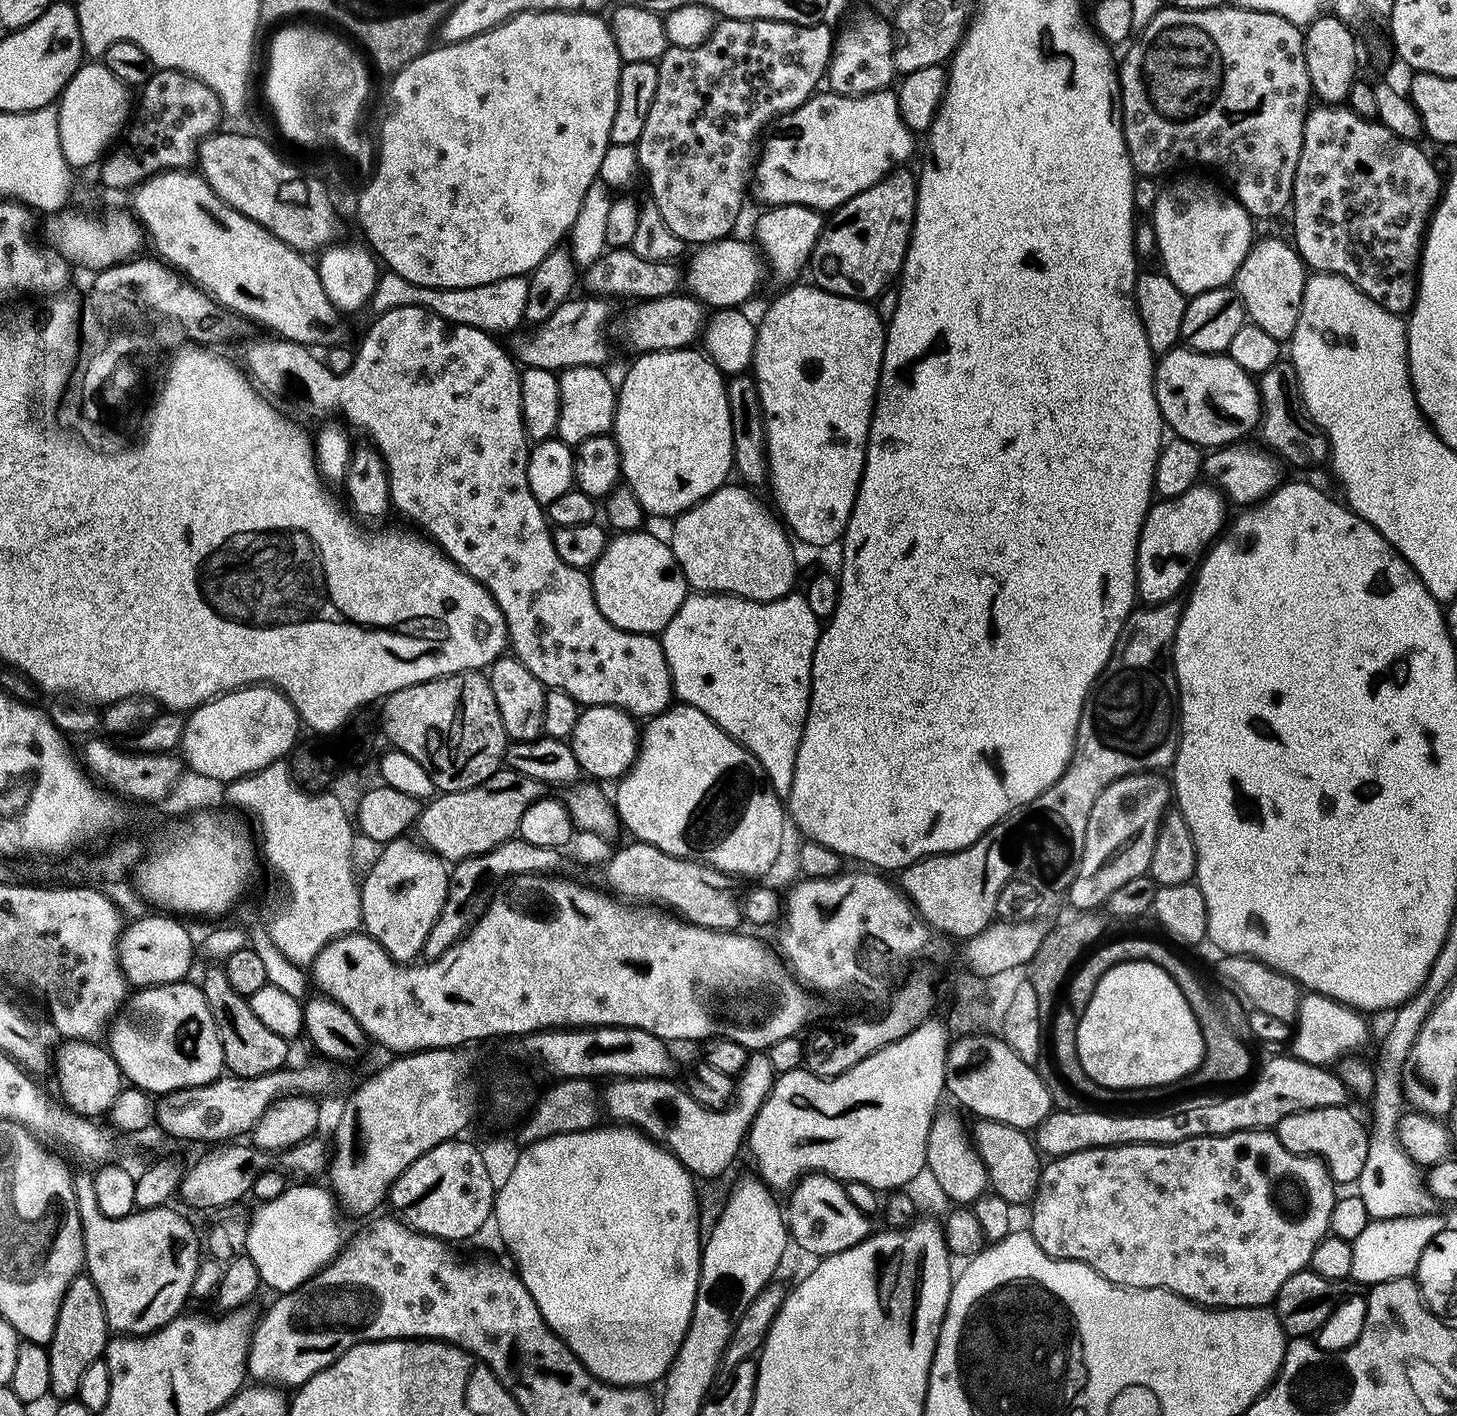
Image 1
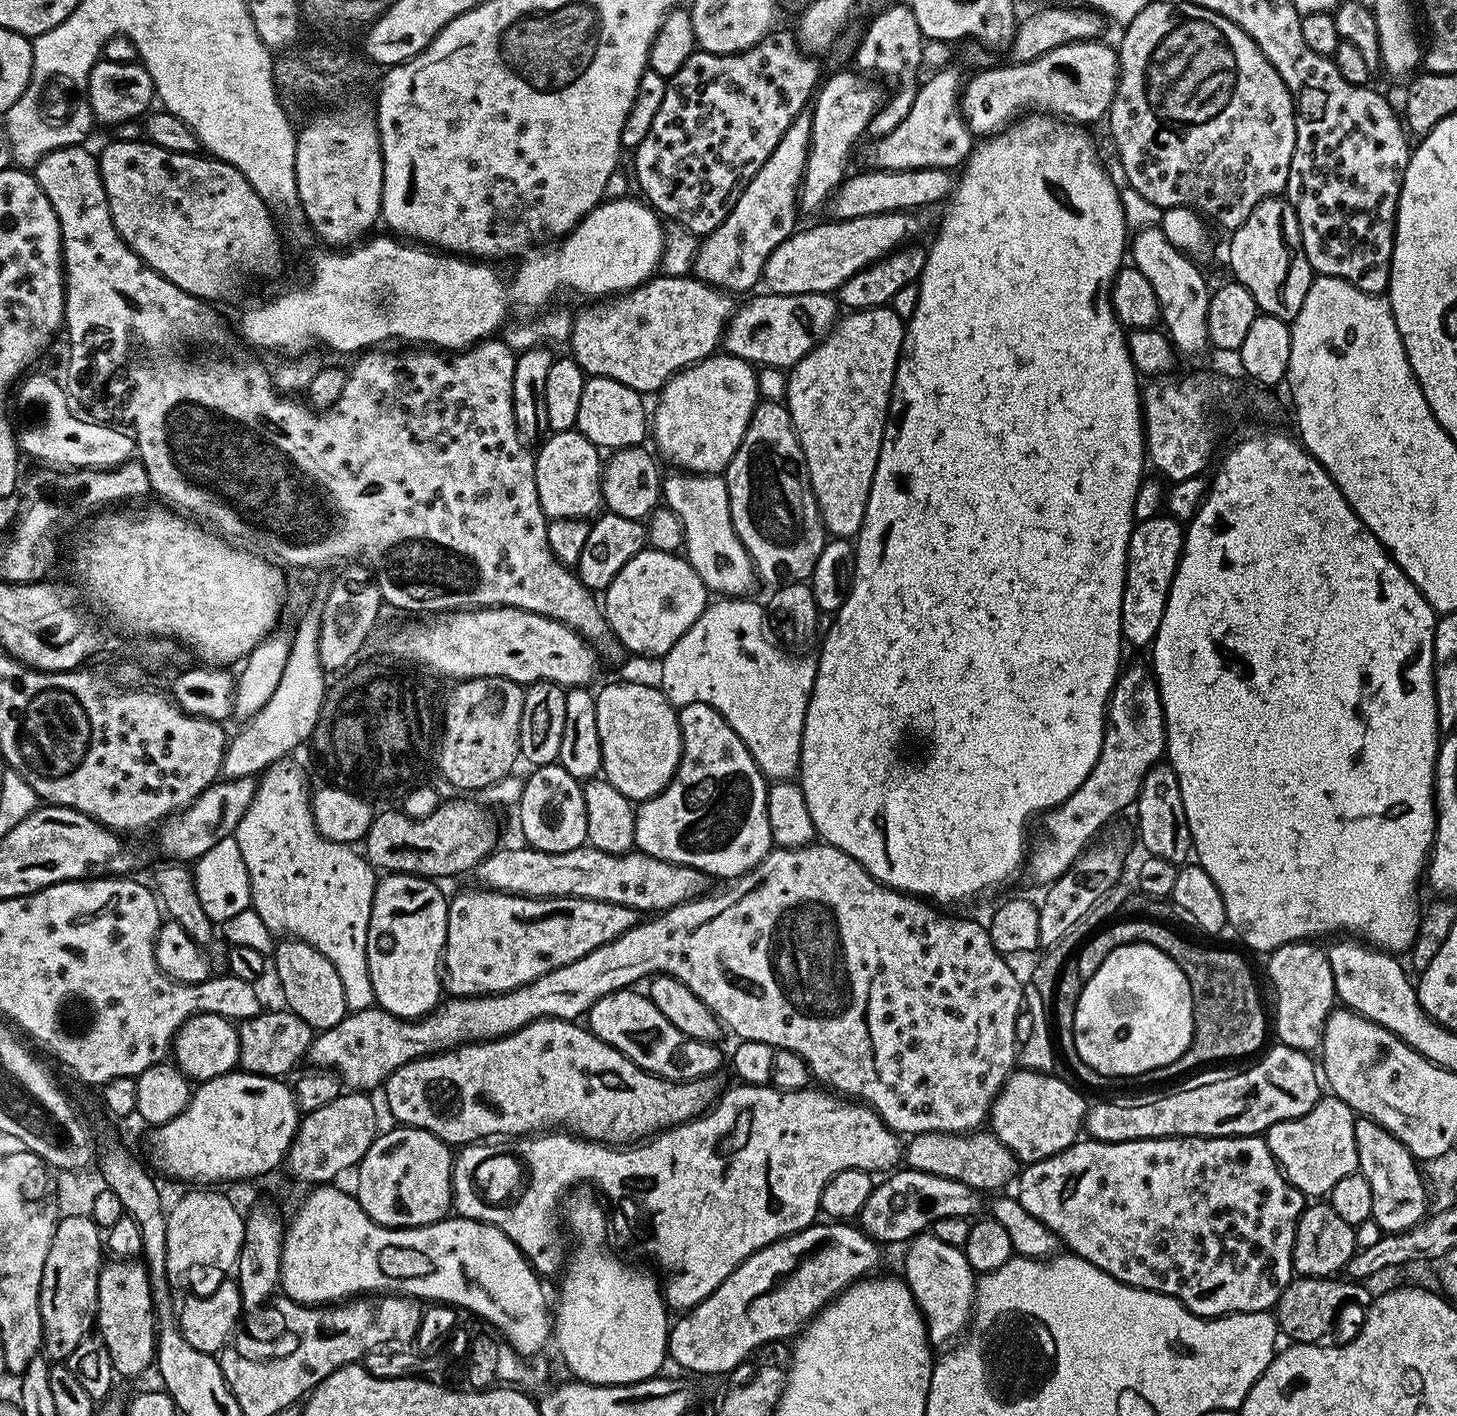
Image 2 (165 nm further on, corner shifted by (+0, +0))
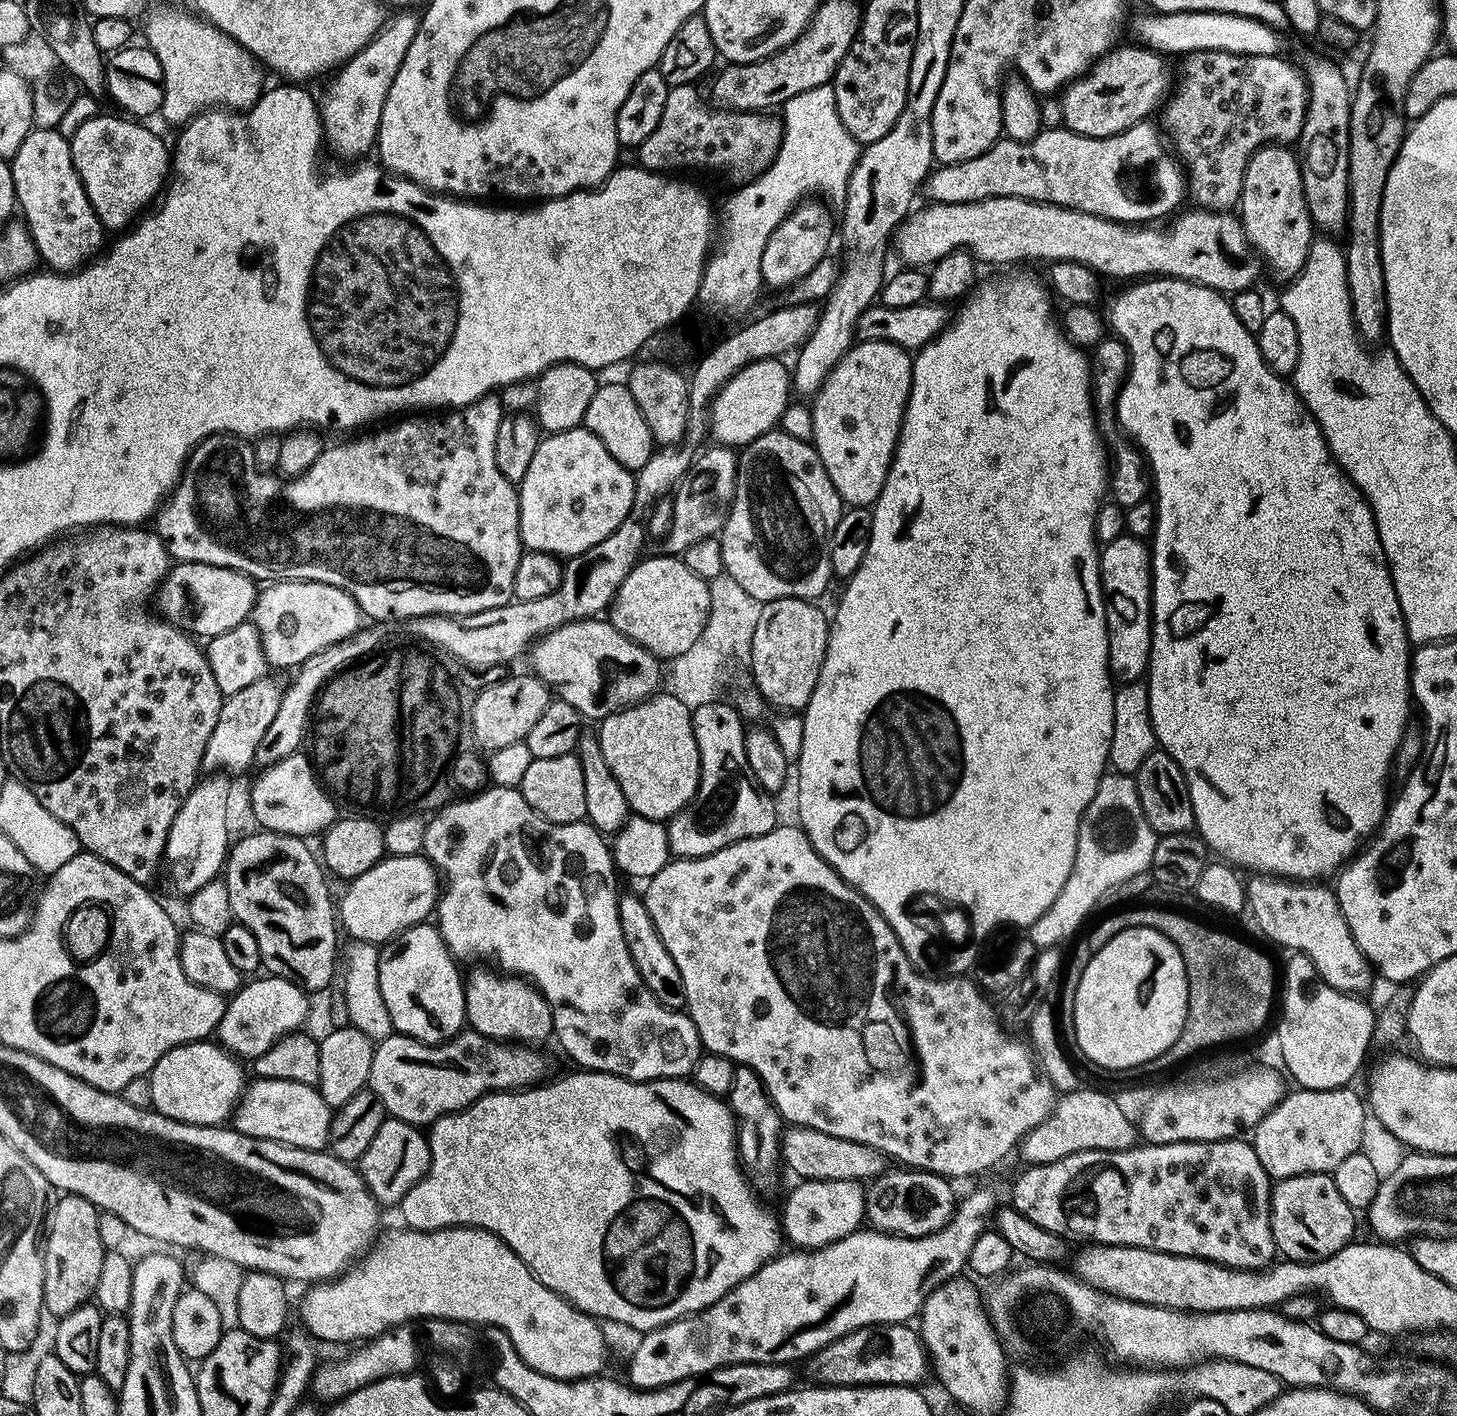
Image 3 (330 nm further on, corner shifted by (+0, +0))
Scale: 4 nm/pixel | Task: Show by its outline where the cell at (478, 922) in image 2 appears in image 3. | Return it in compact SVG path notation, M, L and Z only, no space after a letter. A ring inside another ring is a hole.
M476 966L464 980L464 1015L469 1029L491 1040L515 1042L529 1046L553 1035L552 1007L540 989L527 979L499 971L487 972L487 967Z

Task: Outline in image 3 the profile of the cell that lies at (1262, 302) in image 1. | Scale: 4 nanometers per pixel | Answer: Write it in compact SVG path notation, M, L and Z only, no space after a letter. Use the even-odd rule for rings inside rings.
M1265 146L1252 155L1244 175L1238 219L1251 251L1268 263L1273 278L1284 282L1295 280L1304 269L1314 239L1314 225L1306 206L1300 162L1291 147Z

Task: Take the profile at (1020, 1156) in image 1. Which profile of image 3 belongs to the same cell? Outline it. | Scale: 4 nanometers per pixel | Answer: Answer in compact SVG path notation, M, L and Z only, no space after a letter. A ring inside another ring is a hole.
M792 1126L783 1133L782 1143L780 1145L780 1154L783 1163L789 1164L794 1171L800 1175L801 1181L806 1180L858 1180L869 1182L875 1176L880 1176L884 1172L884 1163L886 1157L883 1152L878 1151L874 1146L866 1146L858 1142L850 1142L846 1138L834 1138L834 1134L826 1134L822 1130L813 1128L802 1128Z

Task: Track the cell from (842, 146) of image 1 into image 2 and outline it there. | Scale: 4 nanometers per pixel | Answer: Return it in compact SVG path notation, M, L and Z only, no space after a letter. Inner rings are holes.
M952 66L933 71L928 81L916 89L916 97L907 105L908 113L895 121L894 127L876 144L876 160L884 170L911 170L913 168L942 168L963 165L974 147L973 133L960 115L958 89L962 80L956 77Z

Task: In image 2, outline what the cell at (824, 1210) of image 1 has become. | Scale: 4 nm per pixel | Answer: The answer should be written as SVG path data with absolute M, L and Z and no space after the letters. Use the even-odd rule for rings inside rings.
M896 1170L889 1180L875 1185L858 1217L859 1227L865 1236L873 1241L885 1240L888 1244L907 1242L919 1232L925 1231L933 1221L947 1216L971 1217L976 1208L977 1193L962 1182L951 1180L945 1176L935 1176L929 1172L913 1172Z

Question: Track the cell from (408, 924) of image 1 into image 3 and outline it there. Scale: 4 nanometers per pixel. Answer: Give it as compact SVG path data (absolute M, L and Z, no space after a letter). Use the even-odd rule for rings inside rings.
M432 922L402 930L380 948L378 986L382 986L382 999L399 1035L424 1044L443 1044L465 1031L464 980L456 967L456 957L446 946L439 927Z

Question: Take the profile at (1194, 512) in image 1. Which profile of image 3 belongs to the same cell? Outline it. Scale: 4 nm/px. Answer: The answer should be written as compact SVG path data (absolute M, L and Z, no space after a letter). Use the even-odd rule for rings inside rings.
M1129 534L1105 543L1102 583L1108 609L1108 667L1117 681L1139 681L1148 671L1152 645L1152 553L1149 545Z

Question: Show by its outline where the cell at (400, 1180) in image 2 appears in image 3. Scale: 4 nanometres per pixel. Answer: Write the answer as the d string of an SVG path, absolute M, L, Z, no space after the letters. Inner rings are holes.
M385 1118L382 1126L378 1126L378 1134L374 1134L374 1142L366 1146L366 1154L362 1154L358 1162L358 1175L364 1179L364 1185L368 1187L377 1204L396 1206L428 1174L431 1164L432 1149L427 1135L417 1125Z

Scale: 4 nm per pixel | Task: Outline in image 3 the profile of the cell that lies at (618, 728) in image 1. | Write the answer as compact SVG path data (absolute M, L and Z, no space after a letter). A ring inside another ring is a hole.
M660 690L645 696L636 704L630 704L627 708L620 708L603 717L599 724L602 755L606 757L610 770L614 770L614 778L618 778L618 786L622 786L622 794L626 794L626 802L635 815L645 816L647 820L667 822L691 804L700 781L700 755L698 742L694 742L692 710L670 693Z

